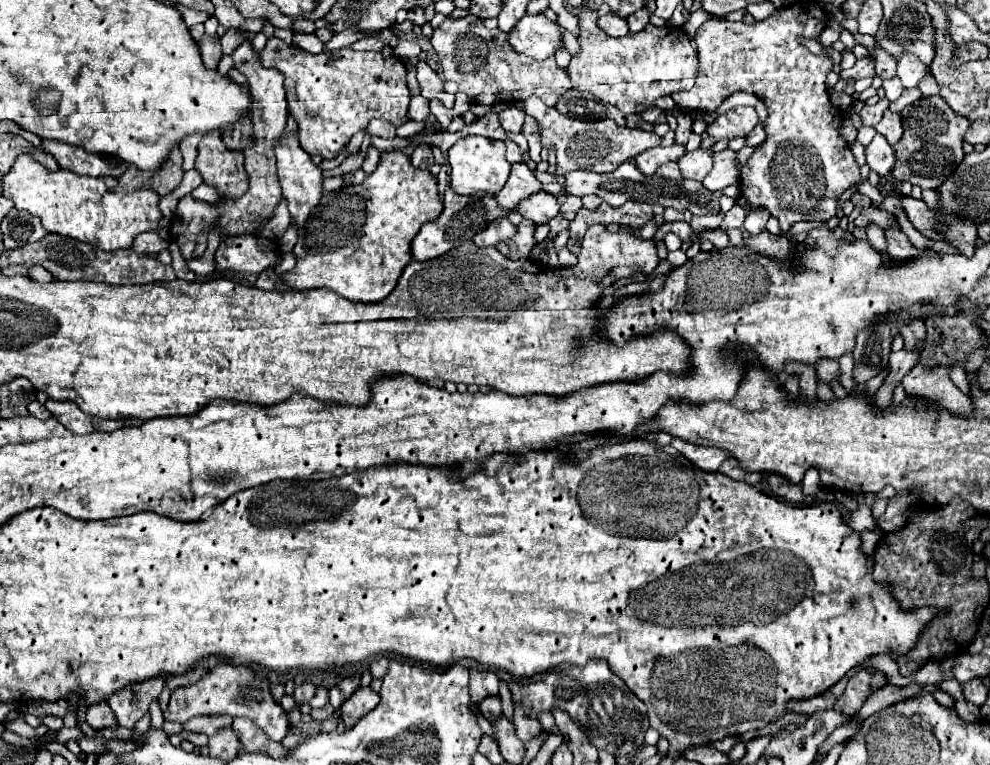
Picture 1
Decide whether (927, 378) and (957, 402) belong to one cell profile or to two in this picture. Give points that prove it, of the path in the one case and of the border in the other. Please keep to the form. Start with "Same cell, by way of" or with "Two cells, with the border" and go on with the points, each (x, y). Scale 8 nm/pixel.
Same cell, by way of (941, 395)

